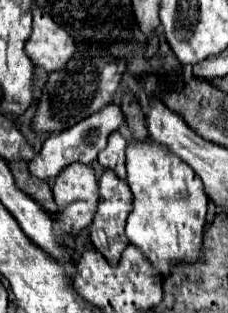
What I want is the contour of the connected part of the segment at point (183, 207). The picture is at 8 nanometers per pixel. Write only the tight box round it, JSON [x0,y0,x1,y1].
[127,139,207,275]

